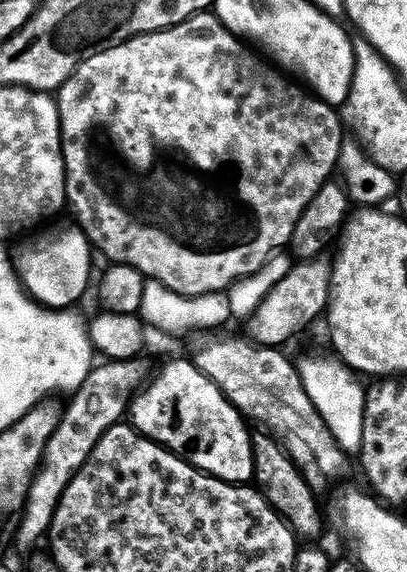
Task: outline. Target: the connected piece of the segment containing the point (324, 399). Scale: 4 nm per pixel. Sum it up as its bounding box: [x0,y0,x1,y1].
[297,357,367,455]

